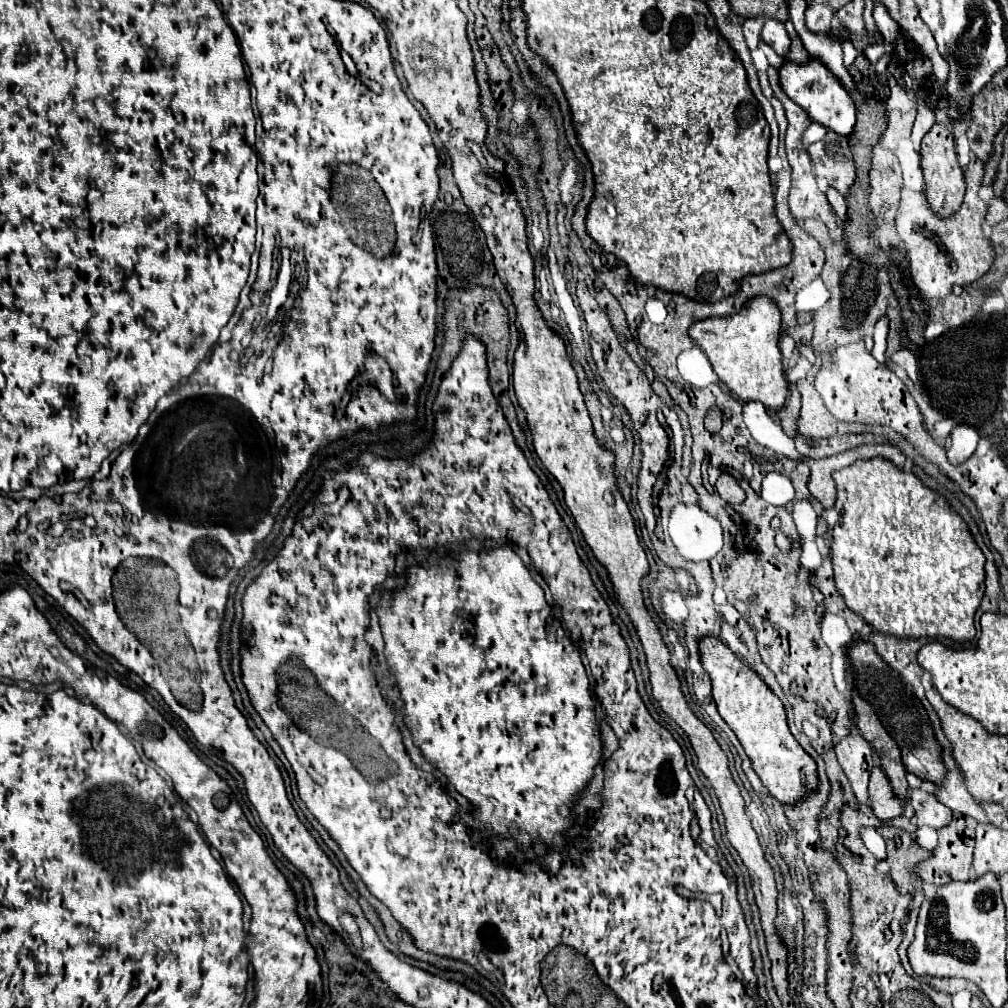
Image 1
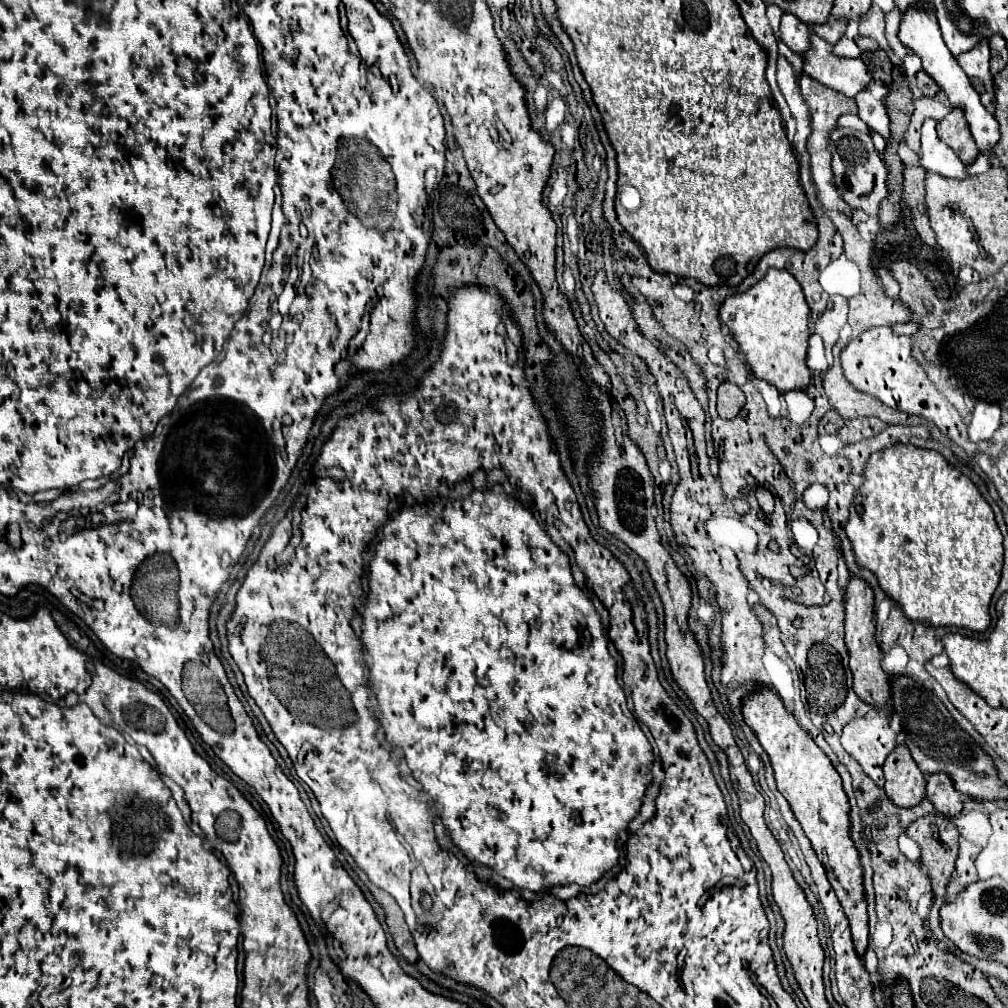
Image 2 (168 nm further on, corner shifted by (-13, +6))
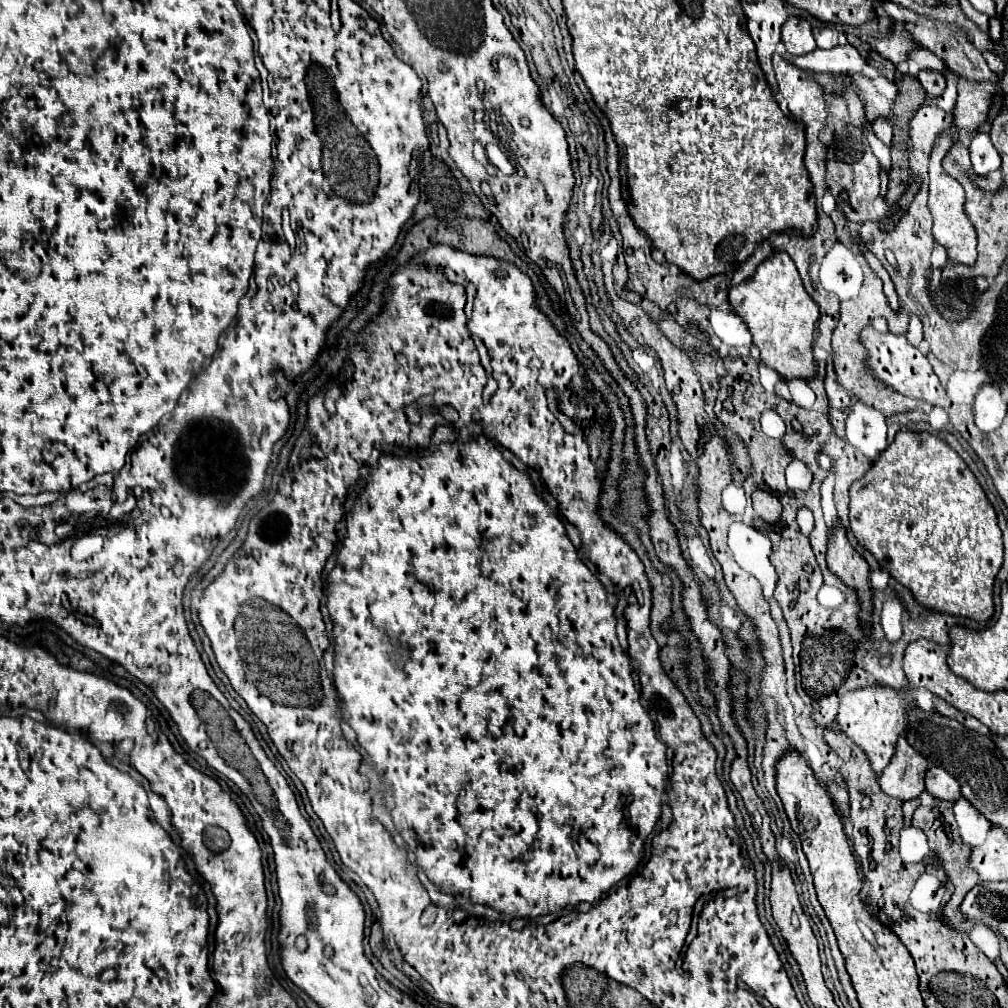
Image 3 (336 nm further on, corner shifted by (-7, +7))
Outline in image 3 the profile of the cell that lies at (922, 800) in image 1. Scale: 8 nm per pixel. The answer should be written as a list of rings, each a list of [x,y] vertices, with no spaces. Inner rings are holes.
[[[929,767],[925,775],[925,789],[941,801],[957,801],[961,797],[959,793],[959,783],[955,781],[953,775],[949,775],[943,767]]]

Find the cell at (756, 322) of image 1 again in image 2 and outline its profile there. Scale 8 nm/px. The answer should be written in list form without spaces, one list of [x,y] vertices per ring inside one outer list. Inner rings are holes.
[[[771,268],[761,282],[741,294],[733,294],[723,302],[719,316],[731,328],[741,350],[751,362],[751,370],[759,380],[779,388],[781,394],[789,390],[805,390],[811,382],[807,368],[807,340],[809,330],[809,304],[801,284],[787,270]]]

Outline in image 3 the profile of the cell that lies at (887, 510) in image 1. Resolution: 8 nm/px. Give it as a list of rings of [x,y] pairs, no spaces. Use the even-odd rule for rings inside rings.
[[[899,431],[895,435],[895,441],[881,451],[881,455],[877,457],[877,461],[871,465],[871,469],[867,471],[867,475],[861,481],[855,481],[849,489],[851,495],[851,503],[849,503],[849,523],[851,523],[851,531],[857,539],[857,543],[869,551],[881,565],[881,569],[885,569],[895,581],[899,581],[901,585],[905,585],[915,601],[931,611],[939,611],[939,613],[947,613],[947,615],[955,615],[955,617],[967,617],[973,619],[977,623],[987,621],[993,615],[993,581],[995,575],[1001,569],[1003,563],[1003,537],[1001,537],[1001,529],[997,527],[997,515],[993,505],[989,503],[987,495],[983,493],[981,485],[977,483],[975,475],[971,473],[971,469],[965,465],[965,461],[939,437],[929,435],[929,433],[913,433],[913,431]]]

